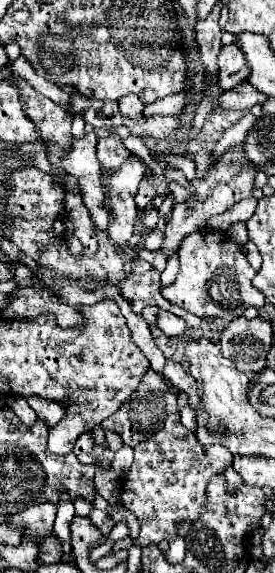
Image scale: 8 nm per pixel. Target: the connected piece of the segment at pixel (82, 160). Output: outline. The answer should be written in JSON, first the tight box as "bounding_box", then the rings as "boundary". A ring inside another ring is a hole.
{"bounding_box":[61,131,109,233],"boundary":[[[95,131],[87,133],[83,139],[73,139],[73,149],[61,161],[61,165],[71,175],[79,177],[79,187],[83,191],[83,203],[91,213],[93,225],[107,233],[109,219],[107,219],[105,207],[101,207],[105,189],[101,185],[101,163],[97,163],[95,145],[97,145]]]}

